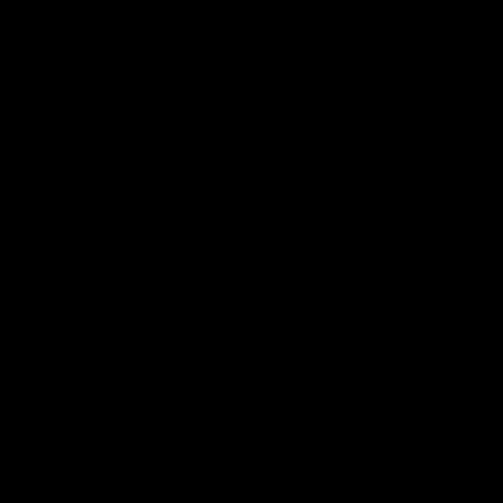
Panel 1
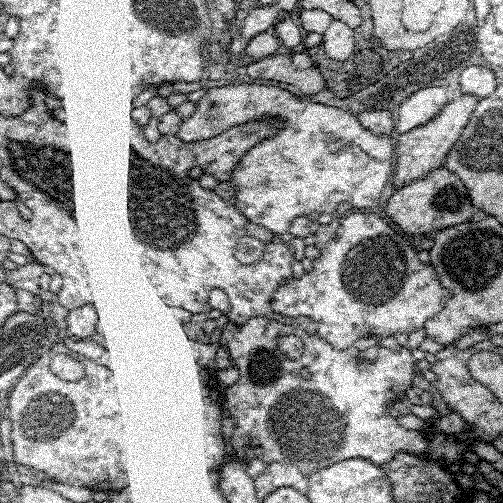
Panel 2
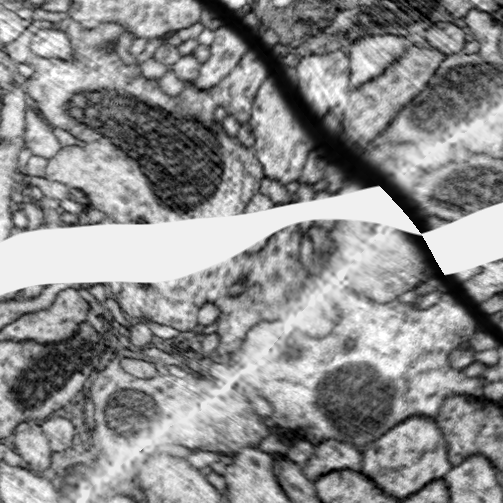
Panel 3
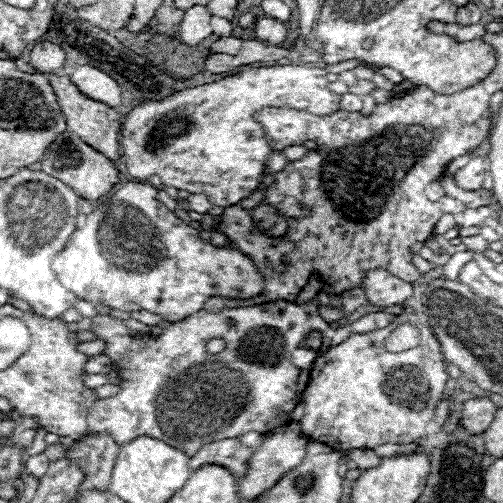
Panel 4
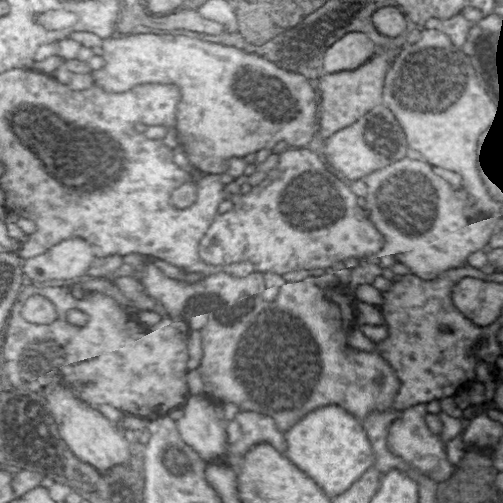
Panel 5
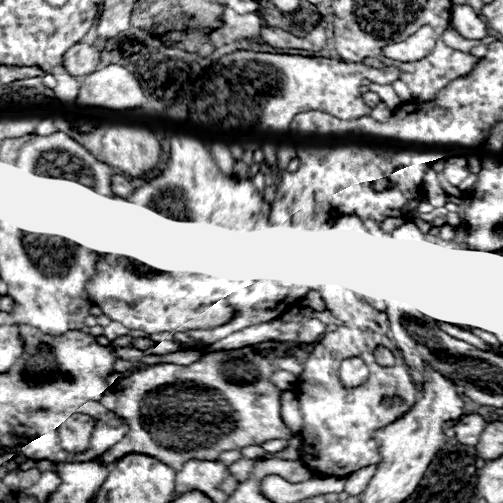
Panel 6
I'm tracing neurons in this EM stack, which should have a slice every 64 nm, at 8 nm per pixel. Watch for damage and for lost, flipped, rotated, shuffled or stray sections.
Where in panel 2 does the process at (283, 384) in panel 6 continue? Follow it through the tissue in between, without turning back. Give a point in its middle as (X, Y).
(230, 376)

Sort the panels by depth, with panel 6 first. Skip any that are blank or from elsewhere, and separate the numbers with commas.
6, 5, 4, 2, 3

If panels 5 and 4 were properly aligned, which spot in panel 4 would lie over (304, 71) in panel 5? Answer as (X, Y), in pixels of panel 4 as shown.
(136, 109)

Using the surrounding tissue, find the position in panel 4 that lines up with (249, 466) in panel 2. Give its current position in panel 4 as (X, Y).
(262, 436)

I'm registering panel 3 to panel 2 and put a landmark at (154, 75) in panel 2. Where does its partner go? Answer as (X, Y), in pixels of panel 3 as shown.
(158, 26)

